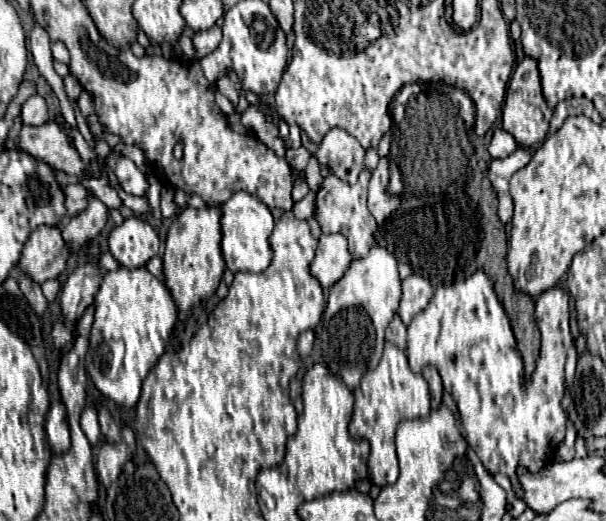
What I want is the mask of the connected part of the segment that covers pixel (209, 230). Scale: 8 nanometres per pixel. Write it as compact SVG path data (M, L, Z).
M211 205L205 209L183 209L175 221L171 223L165 239L165 253L163 253L163 275L169 293L179 309L179 325L191 315L191 309L201 301L209 299L223 277L225 261L219 249L221 241L221 213L219 205Z

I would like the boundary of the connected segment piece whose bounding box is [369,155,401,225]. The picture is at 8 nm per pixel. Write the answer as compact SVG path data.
M389 155L379 159L379 165L375 167L371 183L369 183L369 211L379 225L393 211L397 211L397 207L401 203L401 199L397 195L387 193L387 183L389 183Z

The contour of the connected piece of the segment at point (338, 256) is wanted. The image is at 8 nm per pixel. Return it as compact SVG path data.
M339 233L321 235L315 251L315 259L311 263L311 275L321 283L327 293L335 281L343 277L347 267L351 265L351 253L347 249L347 239Z

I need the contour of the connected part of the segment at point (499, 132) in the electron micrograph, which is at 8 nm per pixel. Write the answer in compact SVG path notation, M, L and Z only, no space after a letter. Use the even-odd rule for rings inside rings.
M495 129L493 139L489 143L489 155L491 155L491 159L503 159L503 157L511 155L515 149L517 149L515 139L505 129Z

